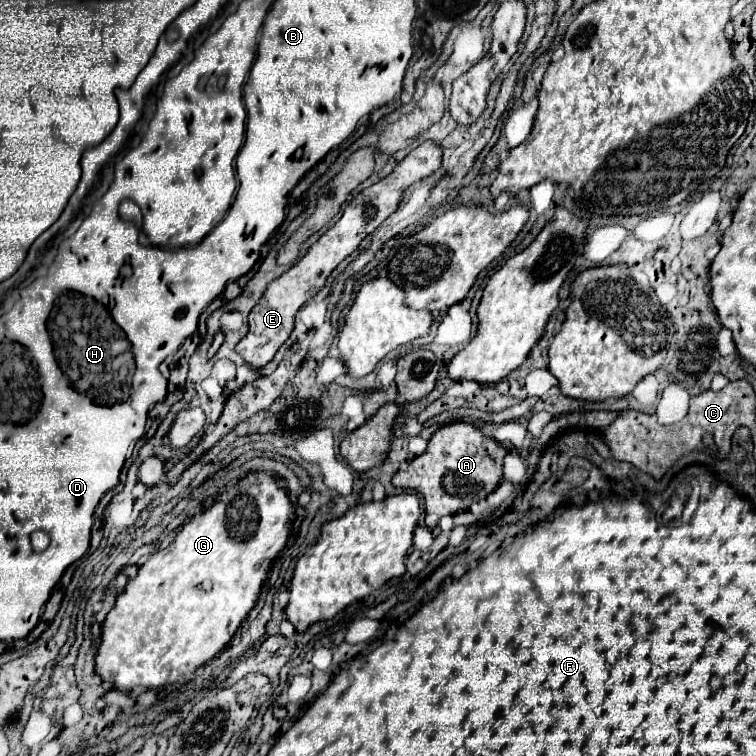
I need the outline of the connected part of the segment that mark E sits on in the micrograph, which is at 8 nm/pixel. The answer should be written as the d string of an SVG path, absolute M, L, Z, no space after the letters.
M432 140L422 142L418 148L414 148L394 168L394 172L388 178L384 178L384 180L368 186L366 190L362 190L348 204L342 218L326 234L322 234L316 244L310 246L310 250L306 252L306 256L302 260L298 260L288 272L284 272L280 278L276 278L274 282L268 284L268 290L264 292L264 298L260 298L260 302L250 312L250 330L248 330L248 334L236 346L240 356L252 368L260 370L262 366L266 366L274 358L278 348L288 340L288 336L294 330L294 316L296 316L298 308L304 302L308 302L310 298L314 298L322 290L322 286L326 284L326 278L336 270L336 266L346 256L356 252L360 242L368 234L372 234L398 208L404 190L410 188L414 182L432 176L440 168L440 162L442 162L442 148L436 146Z

